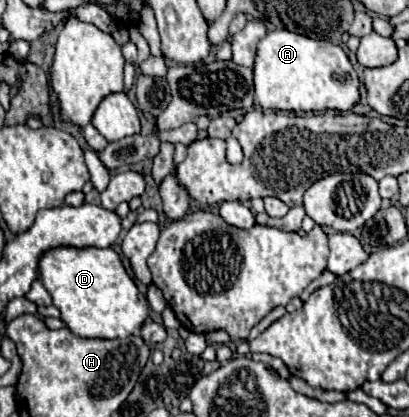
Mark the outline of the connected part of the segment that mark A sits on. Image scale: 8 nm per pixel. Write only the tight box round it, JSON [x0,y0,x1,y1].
[254,30,360,112]

